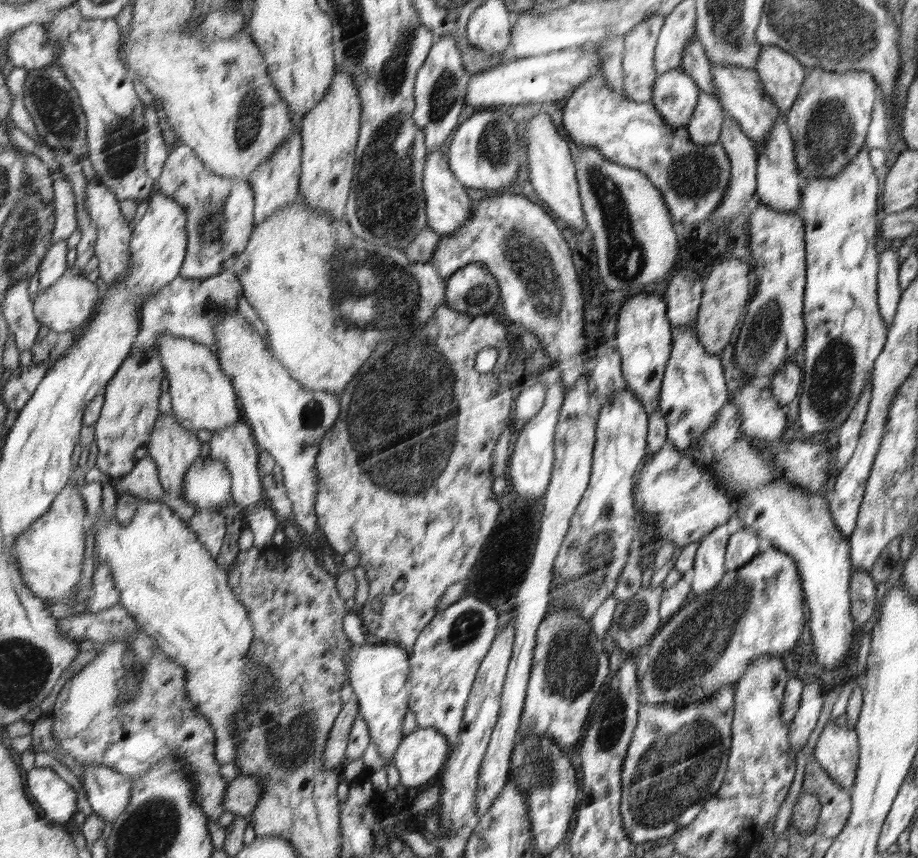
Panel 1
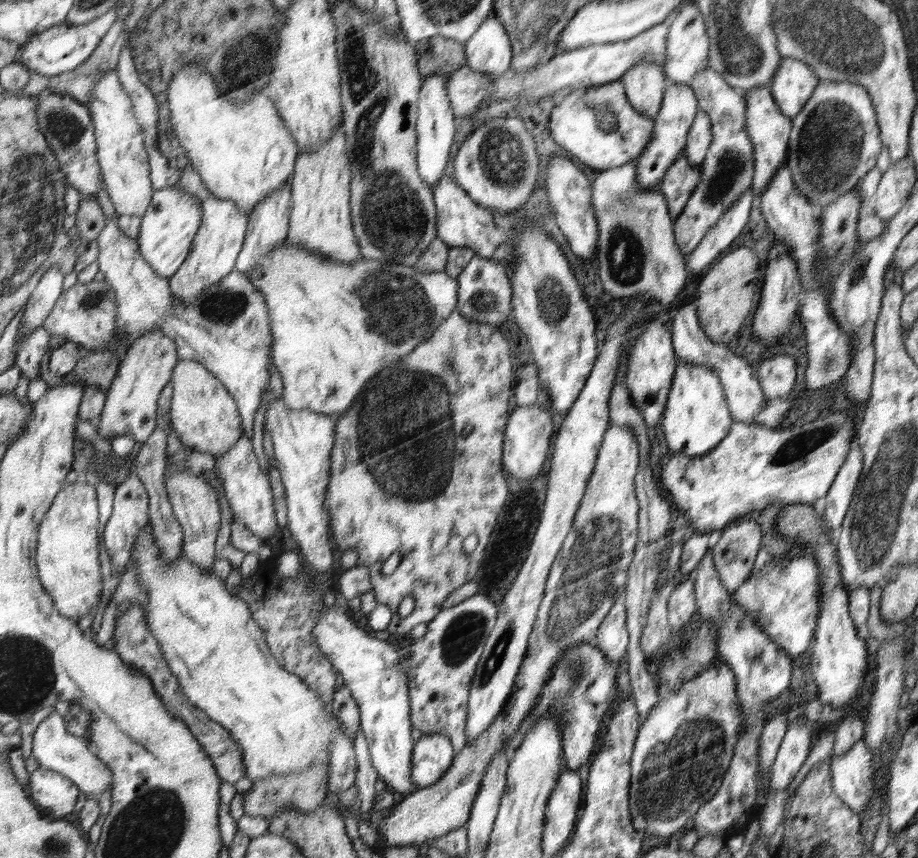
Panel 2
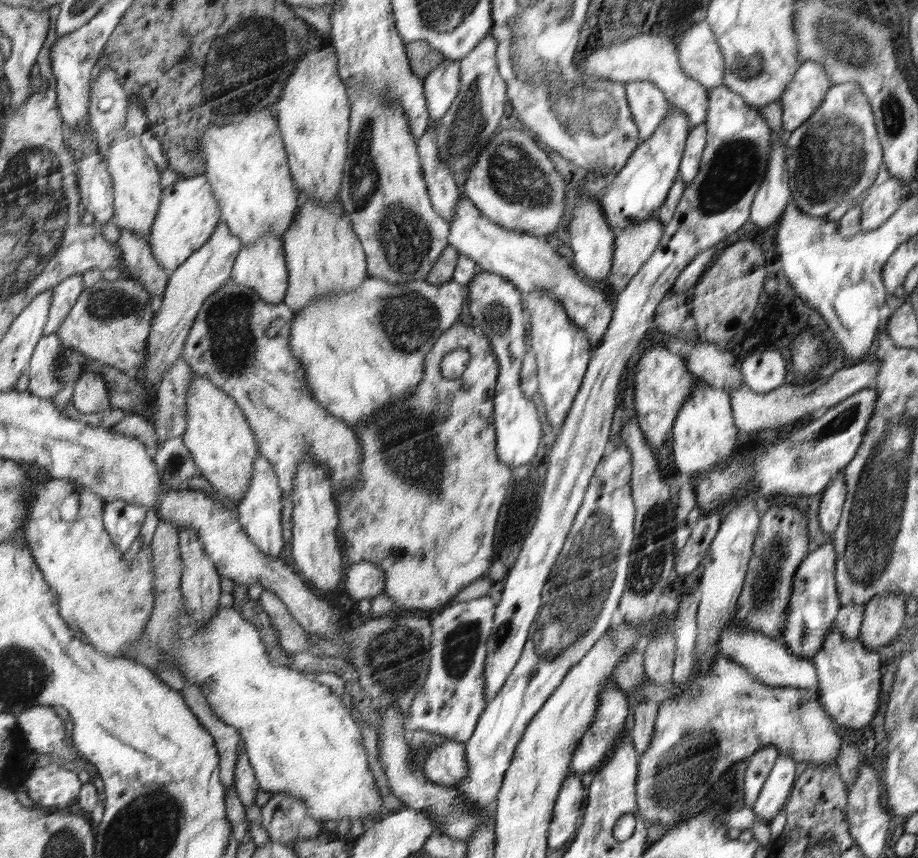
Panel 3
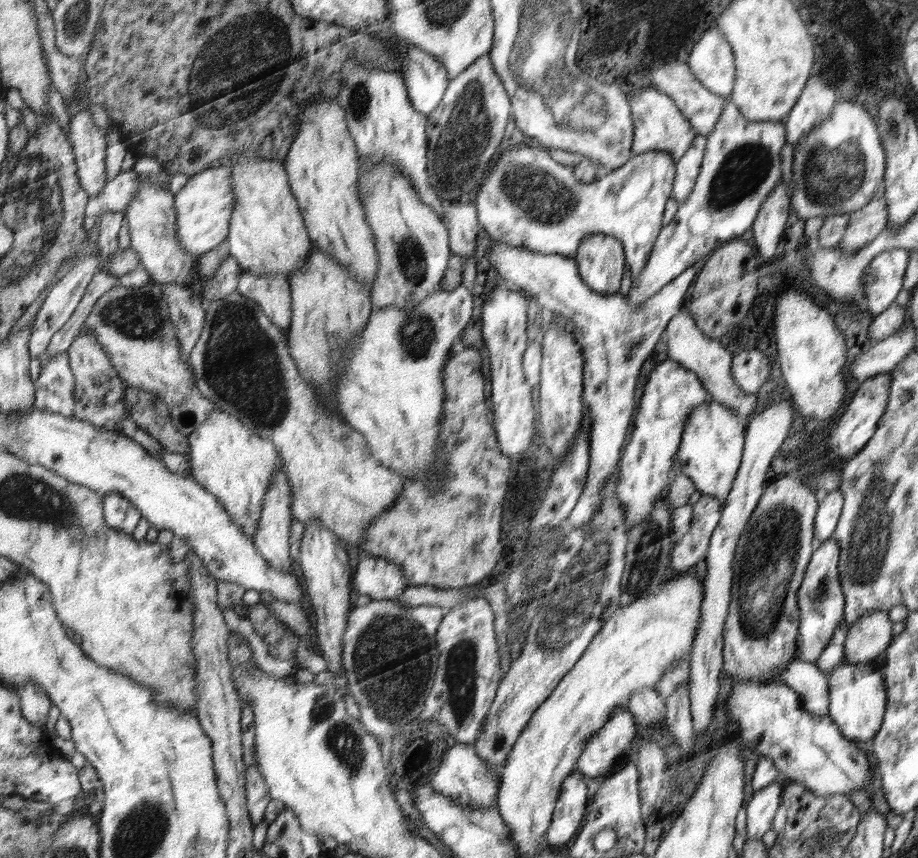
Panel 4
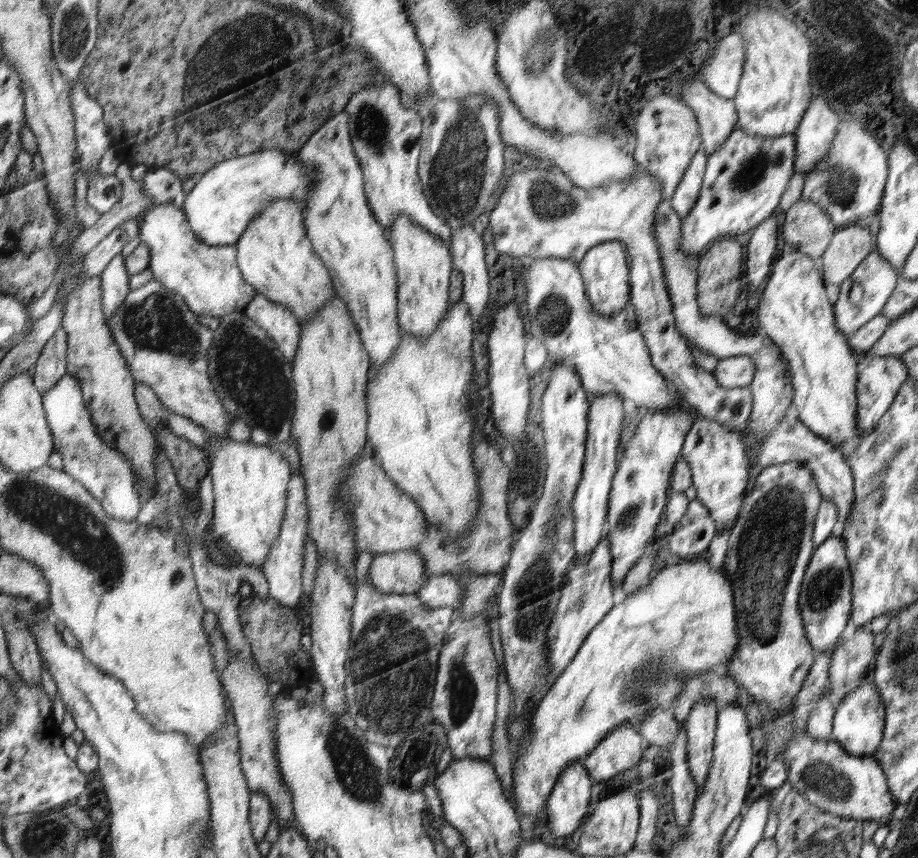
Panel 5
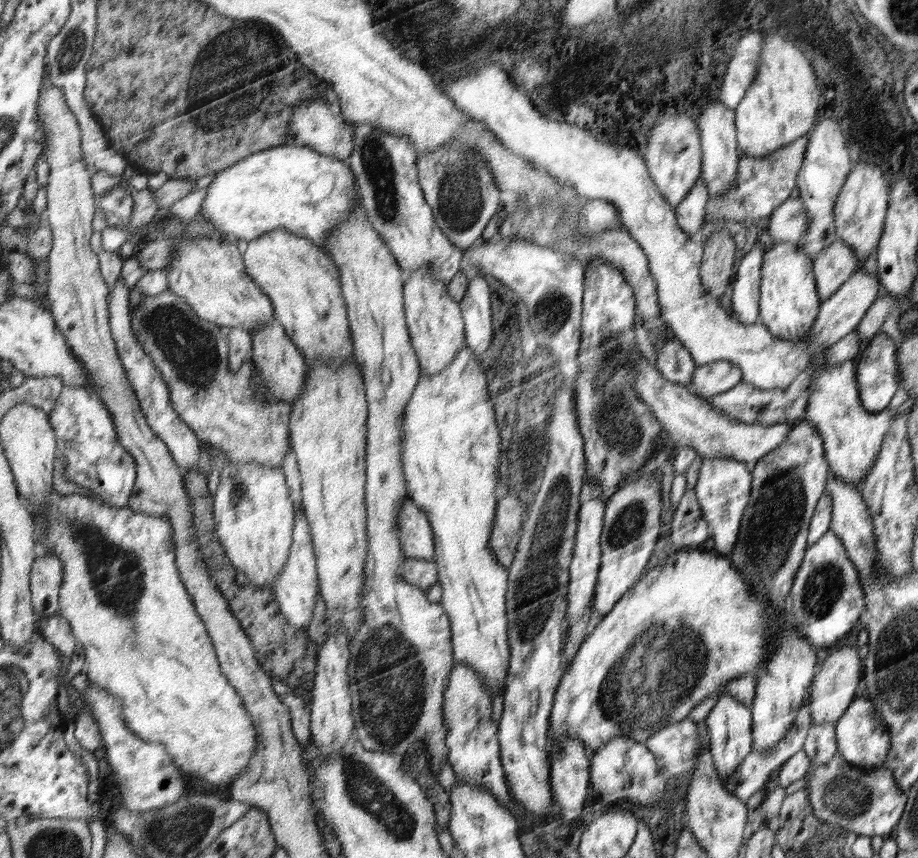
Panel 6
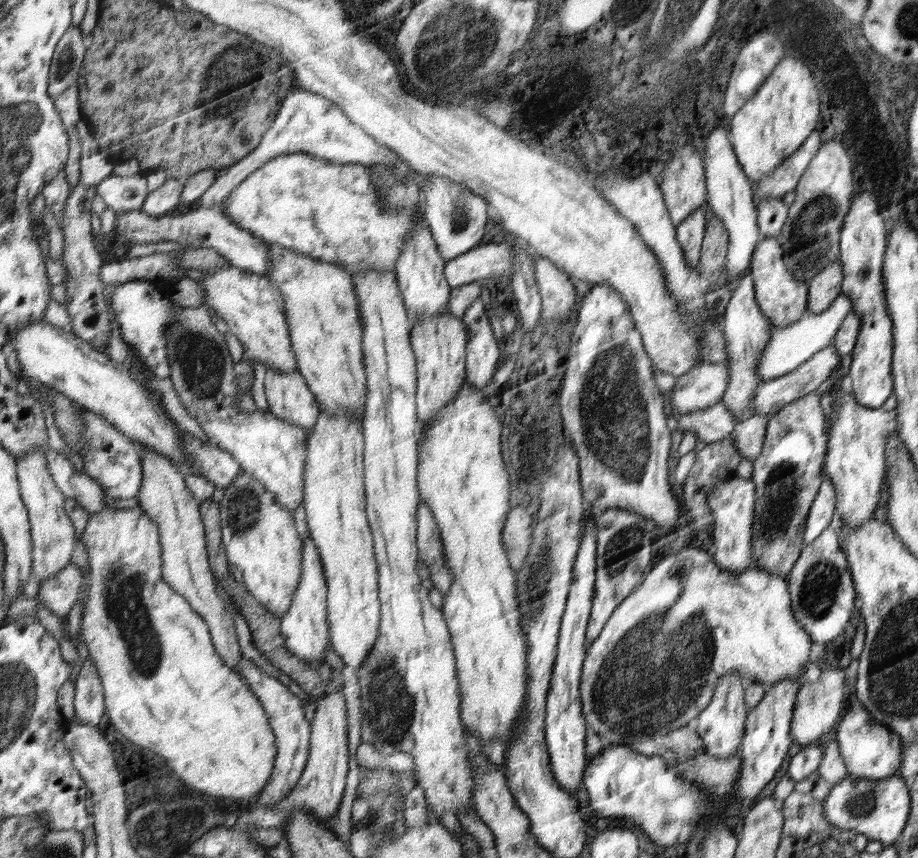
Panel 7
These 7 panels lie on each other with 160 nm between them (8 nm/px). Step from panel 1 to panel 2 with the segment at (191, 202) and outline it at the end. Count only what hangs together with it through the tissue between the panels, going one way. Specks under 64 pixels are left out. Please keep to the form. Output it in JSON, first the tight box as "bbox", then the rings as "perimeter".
{"bbox":[169,164,249,305],"perimeter":[[[189,164],[180,169],[182,175],[174,186],[180,187],[187,193],[201,199],[201,209],[204,217],[201,220],[201,228],[198,229],[196,240],[190,249],[189,256],[180,266],[173,277],[169,279],[170,295],[180,299],[180,303],[188,305],[197,301],[201,294],[211,285],[216,285],[227,277],[236,268],[237,258],[244,246],[248,230],[249,217],[245,210],[236,205],[233,200],[218,198],[204,185],[201,175]]]}

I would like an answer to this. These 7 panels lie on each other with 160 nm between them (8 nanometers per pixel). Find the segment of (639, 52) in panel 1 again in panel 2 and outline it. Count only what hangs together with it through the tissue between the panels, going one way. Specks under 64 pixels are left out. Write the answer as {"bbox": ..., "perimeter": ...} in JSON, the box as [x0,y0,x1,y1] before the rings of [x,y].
{"bbox":[620,58,669,120],"perimeter":[[[642,58],[620,80],[625,85],[629,102],[647,118],[656,120],[669,83],[662,67]]]}

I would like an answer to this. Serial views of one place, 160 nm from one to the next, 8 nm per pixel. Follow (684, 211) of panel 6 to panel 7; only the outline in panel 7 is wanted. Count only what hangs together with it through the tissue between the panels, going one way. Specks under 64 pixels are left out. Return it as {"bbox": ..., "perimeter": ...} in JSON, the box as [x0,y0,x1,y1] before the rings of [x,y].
{"bbox":[677,202,706,268],"perimeter":[[[706,202],[688,215],[686,220],[678,223],[677,238],[685,251],[685,261],[690,268],[697,268],[701,257],[701,242],[705,233]]]}

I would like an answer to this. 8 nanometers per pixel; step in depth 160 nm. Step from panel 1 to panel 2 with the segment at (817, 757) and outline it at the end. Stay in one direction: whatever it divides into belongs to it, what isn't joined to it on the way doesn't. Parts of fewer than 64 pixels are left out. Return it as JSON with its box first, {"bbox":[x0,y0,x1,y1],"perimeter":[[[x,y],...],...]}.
{"bbox":[830,739,874,814],"perimeter":[[[863,739],[855,742],[851,749],[836,757],[833,754],[830,761],[830,782],[832,790],[854,814],[863,814],[872,801],[872,768],[874,755]]]}

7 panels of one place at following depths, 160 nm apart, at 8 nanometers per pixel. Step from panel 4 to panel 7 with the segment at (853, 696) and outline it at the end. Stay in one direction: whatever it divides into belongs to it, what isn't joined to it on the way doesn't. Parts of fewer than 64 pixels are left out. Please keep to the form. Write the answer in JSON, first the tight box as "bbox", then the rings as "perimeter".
{"bbox":[836,710,902,781],"perimeter":[[[856,710],[842,713],[836,725],[836,738],[839,751],[844,760],[845,768],[851,779],[870,779],[870,781],[884,781],[899,772],[901,758],[902,734],[892,731],[892,728],[870,726],[868,728],[868,711]]]}

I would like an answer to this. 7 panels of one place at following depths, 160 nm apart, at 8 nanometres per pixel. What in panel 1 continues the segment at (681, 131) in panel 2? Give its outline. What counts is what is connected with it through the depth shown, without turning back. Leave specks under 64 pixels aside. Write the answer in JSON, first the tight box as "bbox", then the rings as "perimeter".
{"bbox":[651,67,699,128],"perimeter":[[[679,67],[657,75],[651,101],[670,127],[685,128],[696,108],[699,91],[695,80]]]}

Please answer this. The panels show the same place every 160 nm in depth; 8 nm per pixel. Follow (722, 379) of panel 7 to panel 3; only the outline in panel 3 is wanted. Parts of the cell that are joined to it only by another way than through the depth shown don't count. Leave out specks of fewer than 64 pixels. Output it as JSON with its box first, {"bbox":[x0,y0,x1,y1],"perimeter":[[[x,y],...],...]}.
{"bbox":[739,350,789,393],"perimeter":[[[764,350],[764,352],[754,351],[751,354],[748,354],[748,356],[746,356],[744,360],[739,361],[739,363],[741,364],[739,369],[743,384],[754,392],[765,393],[784,384],[786,372],[788,372],[787,364],[789,363],[789,360],[784,359],[778,350]]]}

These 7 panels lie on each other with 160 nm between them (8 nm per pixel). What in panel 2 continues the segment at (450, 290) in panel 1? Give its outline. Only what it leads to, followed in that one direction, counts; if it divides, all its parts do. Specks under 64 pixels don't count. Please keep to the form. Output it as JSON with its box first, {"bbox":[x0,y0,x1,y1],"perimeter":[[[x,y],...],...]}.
{"bbox":[458,256,513,327],"perimeter":[[[475,256],[458,278],[458,311],[473,322],[500,327],[508,320],[512,311],[510,302],[513,299],[513,290],[508,276],[507,267],[503,262]]]}

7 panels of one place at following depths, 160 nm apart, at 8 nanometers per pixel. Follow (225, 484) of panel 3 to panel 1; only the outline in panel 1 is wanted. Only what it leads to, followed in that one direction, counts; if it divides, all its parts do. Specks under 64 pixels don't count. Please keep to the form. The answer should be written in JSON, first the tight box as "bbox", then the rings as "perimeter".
{"bbox":[155,333,242,434],"perimeter":[[[165,333],[159,337],[155,347],[165,364],[173,416],[180,422],[180,427],[194,434],[202,429],[214,432],[232,427],[242,420],[232,380],[225,374],[217,356],[214,356],[213,348],[194,343],[191,338],[178,338]]]}

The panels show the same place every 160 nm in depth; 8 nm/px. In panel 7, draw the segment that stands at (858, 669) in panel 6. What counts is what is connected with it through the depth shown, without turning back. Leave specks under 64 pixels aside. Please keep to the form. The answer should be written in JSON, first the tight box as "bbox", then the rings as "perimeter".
{"bbox":[791,667,846,747],"perimeter":[[[822,667],[820,677],[816,682],[803,682],[794,705],[791,722],[791,737],[794,743],[802,747],[818,743],[822,734],[829,732],[836,726],[846,709],[844,698],[846,673],[845,669],[829,669]]]}

